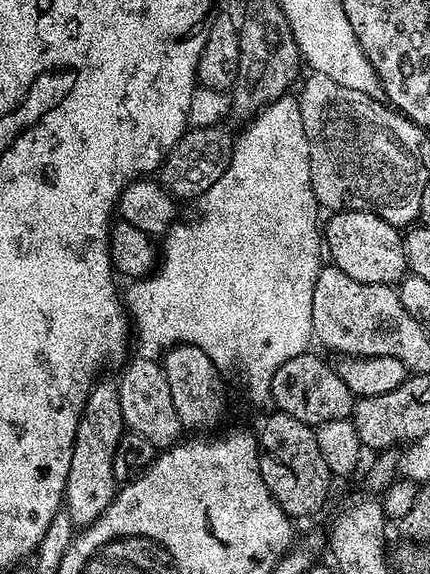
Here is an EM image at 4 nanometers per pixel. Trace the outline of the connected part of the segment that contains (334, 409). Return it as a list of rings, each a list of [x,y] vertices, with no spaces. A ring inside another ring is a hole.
[[[309,351],[298,355],[294,359],[289,359],[287,363],[282,363],[278,371],[274,371],[274,383],[272,384],[272,403],[279,412],[290,415],[302,423],[318,427],[322,423],[331,421],[347,421],[354,412],[354,398],[350,387],[342,383],[342,379],[336,374],[335,368],[331,364],[327,365],[320,357],[315,357],[315,352]]]

